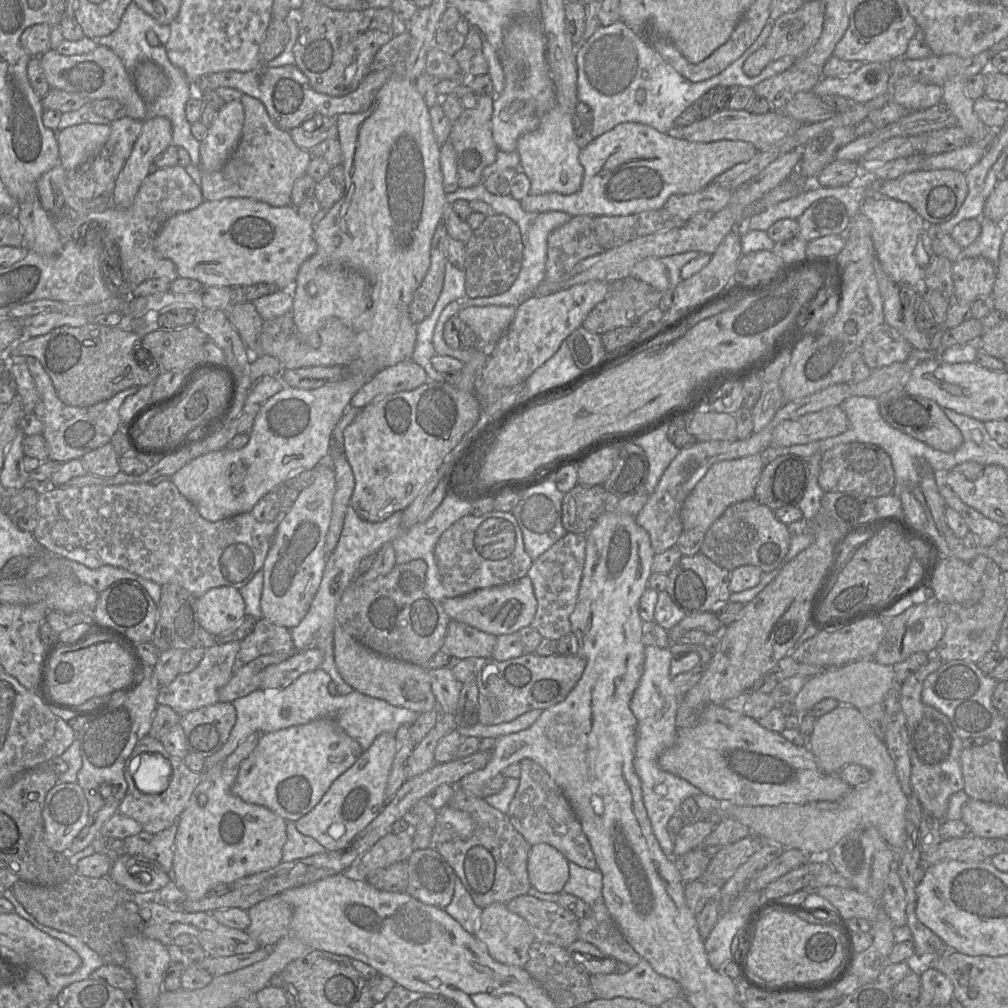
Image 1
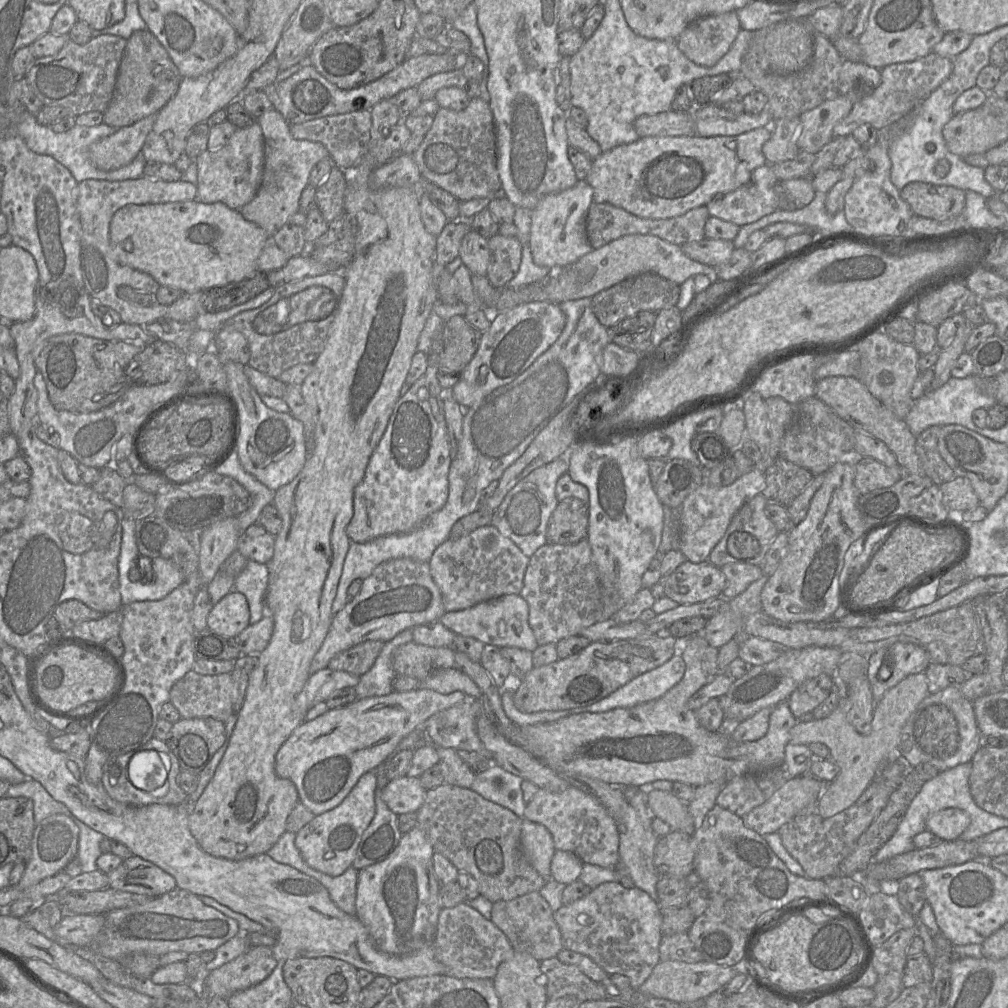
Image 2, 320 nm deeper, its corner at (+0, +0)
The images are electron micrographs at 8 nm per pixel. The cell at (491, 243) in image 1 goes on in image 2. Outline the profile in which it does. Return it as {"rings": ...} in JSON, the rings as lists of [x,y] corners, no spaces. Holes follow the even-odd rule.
{"rings":[[[497,233],[488,239],[490,261],[487,279],[496,289],[505,288],[520,267],[522,245],[517,237],[506,237]]]}

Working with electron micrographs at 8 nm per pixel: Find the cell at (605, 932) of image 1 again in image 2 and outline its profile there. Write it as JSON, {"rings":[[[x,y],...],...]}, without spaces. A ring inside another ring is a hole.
{"rings":[[[620,882],[602,883],[583,898],[560,907],[553,917],[559,927],[564,949],[589,957],[608,975],[621,974],[628,977],[634,990],[649,978],[654,967],[661,961],[662,909],[657,901],[635,886],[626,888]]]}

